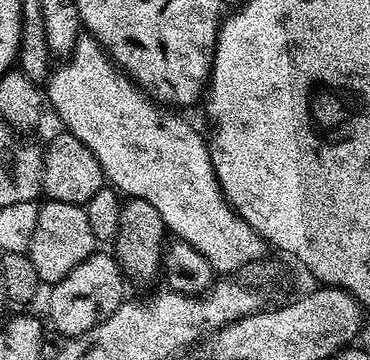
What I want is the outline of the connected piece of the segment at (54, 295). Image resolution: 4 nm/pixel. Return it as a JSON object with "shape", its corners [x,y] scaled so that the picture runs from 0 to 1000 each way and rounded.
{"shape":[[[262,694],[219,739],[197,739],[176,772],[165,772],[159,786],[135,803],[138,836],[127,844],[127,867],[138,875],[138,900],[170,931],[170,939],[216,933],[251,906],[284,894],[305,861],[316,861],[338,839],[332,822],[332,778],[338,758],[322,742],[319,722],[308,708],[278,703]]]}

